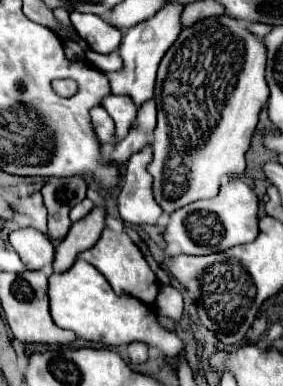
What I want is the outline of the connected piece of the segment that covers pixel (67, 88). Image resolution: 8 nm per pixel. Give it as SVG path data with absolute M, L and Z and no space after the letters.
M61 79L53 83L53 89L61 95L61 97L71 97L77 93L77 83L73 79Z

